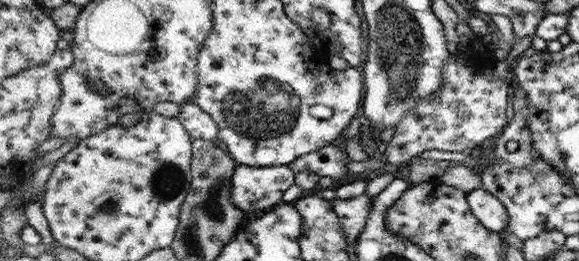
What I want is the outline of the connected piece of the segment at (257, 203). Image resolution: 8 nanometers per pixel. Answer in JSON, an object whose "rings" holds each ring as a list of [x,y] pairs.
{"rings":[[[238,165],[234,174],[233,201],[236,207],[248,215],[254,211],[270,210],[281,204],[284,192],[295,185],[295,179],[295,171],[290,165]]]}

